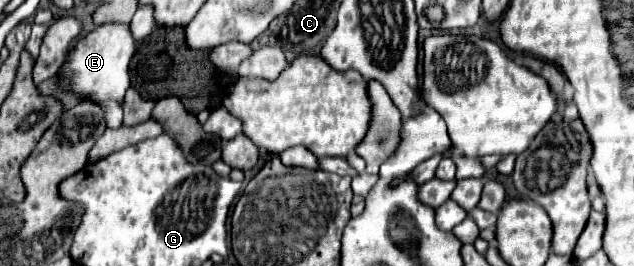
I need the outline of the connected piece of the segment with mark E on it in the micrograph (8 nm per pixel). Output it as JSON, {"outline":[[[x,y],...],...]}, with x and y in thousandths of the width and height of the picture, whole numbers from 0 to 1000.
{"outline":[[[200,90],[153,98],[137,135],[125,143],[115,180],[106,188],[103,233],[90,263],[90,331],[106,338],[131,376],[144,376],[166,421],[166,466],[188,481],[194,444],[191,368],[203,331],[203,233],[213,203],[213,150],[203,128]]]}

